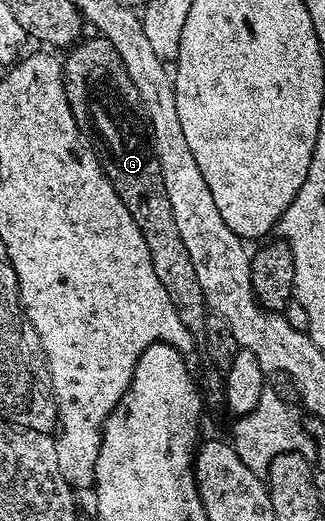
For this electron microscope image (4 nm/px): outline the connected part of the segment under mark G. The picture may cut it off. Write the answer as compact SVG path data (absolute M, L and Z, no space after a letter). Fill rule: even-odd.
M102 37L95 38L87 40L84 38L76 42L66 52L67 59L65 55L62 60L63 84L71 112L79 130L90 143L95 158L103 166L105 177L113 185L117 197L121 197L125 209L129 209L129 217L133 217L137 229L141 229L141 237L145 237L145 245L153 261L153 273L159 275L165 293L169 293L169 301L173 301L181 317L181 325L185 325L185 329L189 329L189 333L197 341L206 340L209 308L205 301L205 293L201 293L201 281L197 281L197 273L193 270L189 249L185 249L185 241L181 241L177 221L173 218L173 209L169 209L169 193L165 193L165 181L161 178L161 161L157 161L153 129L149 125L145 105L141 105L141 93L137 93L137 85L133 85L133 80L129 77L129 69L125 69L125 61L121 61L121 53L113 49L109 40Z

